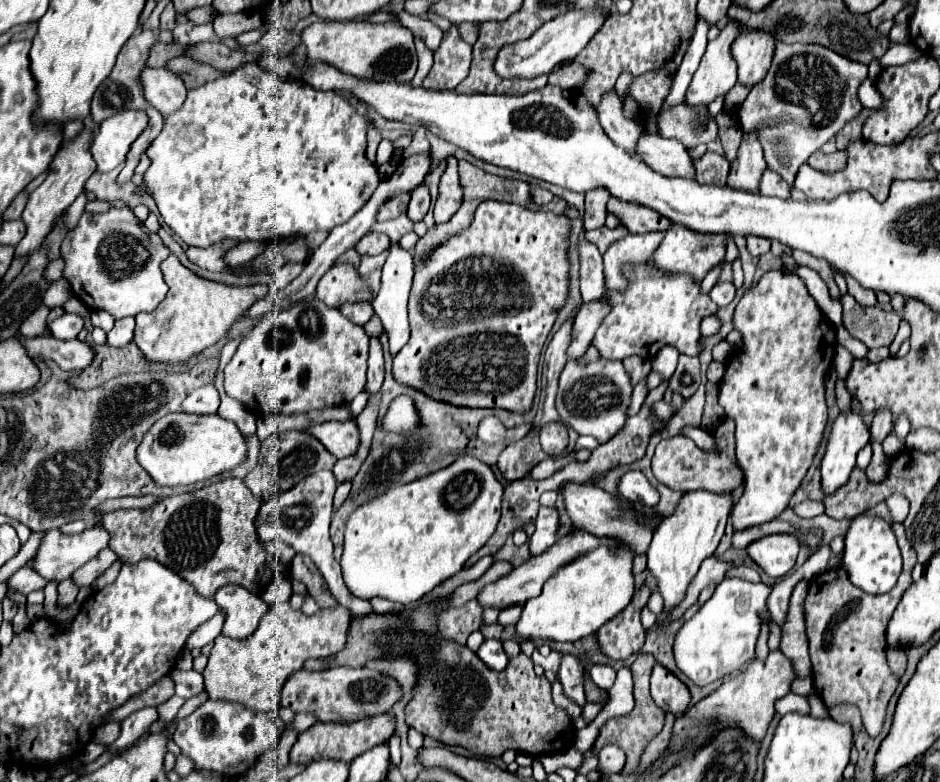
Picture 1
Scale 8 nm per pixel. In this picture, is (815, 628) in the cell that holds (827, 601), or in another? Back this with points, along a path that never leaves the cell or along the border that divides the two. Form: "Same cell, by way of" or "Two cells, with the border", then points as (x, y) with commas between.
Same cell, by way of (824, 615)

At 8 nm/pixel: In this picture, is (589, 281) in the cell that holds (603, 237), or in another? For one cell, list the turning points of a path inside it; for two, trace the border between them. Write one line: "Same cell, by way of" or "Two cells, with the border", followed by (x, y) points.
Two cells, with the border (585, 233), (585, 239), (590, 244), (593, 244), (595, 247), (598, 247), (598, 250), (603, 255)

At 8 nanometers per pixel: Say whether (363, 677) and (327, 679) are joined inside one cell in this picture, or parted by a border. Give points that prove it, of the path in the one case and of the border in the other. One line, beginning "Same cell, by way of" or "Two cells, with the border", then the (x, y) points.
Same cell, by way of (345, 676)

